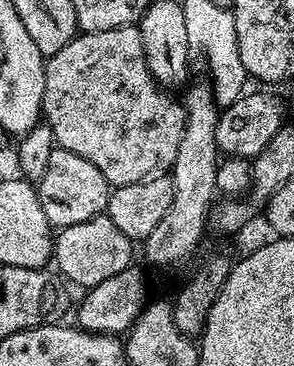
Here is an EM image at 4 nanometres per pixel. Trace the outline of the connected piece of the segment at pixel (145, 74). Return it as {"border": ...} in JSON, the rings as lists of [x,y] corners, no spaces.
{"border":[[[120,25],[111,31],[81,33],[74,37],[71,43],[67,43],[67,47],[63,47],[63,51],[59,51],[54,57],[48,58],[44,62],[44,66],[45,82],[43,83],[41,111],[44,124],[51,127],[54,142],[60,148],[71,151],[75,155],[83,155],[83,159],[87,159],[87,163],[95,163],[95,167],[99,167],[103,179],[107,179],[110,187],[126,185],[127,183],[139,183],[140,181],[146,181],[148,177],[161,175],[166,171],[172,170],[175,163],[175,151],[179,151],[179,139],[185,126],[185,107],[178,98],[176,101],[175,98],[168,97],[165,94],[168,92],[154,81],[151,71],[147,67],[147,59],[143,55],[143,39],[141,38],[140,28],[137,25]]]}

